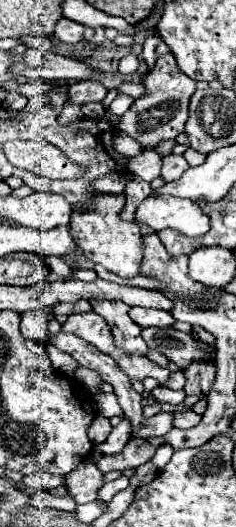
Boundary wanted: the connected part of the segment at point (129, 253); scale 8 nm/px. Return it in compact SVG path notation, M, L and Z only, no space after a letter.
M101 195L101 199L97 199L97 207L93 207L93 211L77 211L77 207L73 207L73 219L71 219L71 227L73 227L73 239L75 243L81 247L83 255L91 261L91 263L99 263L103 265L107 271L123 277L123 279L133 279L141 273L141 265L143 265L143 233L141 227L135 221L123 221L119 217L121 209L125 207L125 195Z

